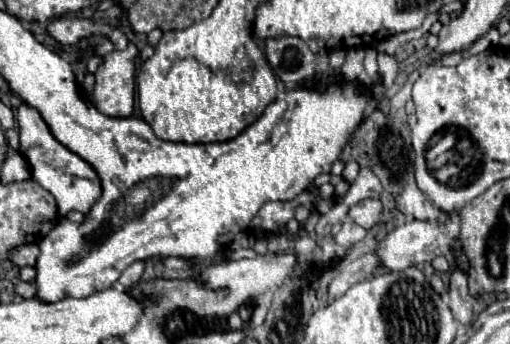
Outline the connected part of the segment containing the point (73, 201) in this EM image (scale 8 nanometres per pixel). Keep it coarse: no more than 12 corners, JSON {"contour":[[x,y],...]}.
{"contour":[[27,103],[17,109],[21,155],[59,215],[87,215],[97,173],[57,143]]}

